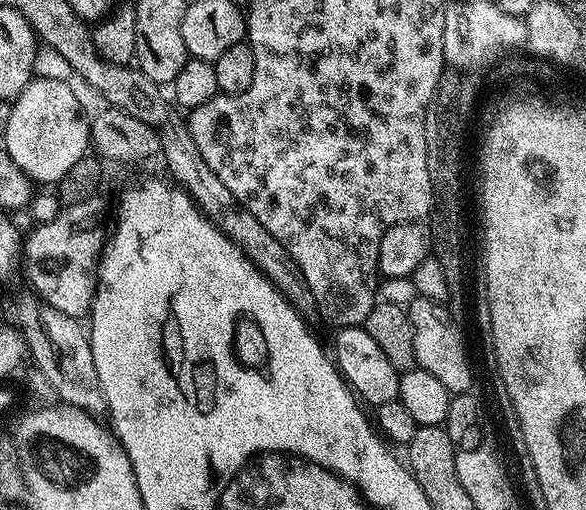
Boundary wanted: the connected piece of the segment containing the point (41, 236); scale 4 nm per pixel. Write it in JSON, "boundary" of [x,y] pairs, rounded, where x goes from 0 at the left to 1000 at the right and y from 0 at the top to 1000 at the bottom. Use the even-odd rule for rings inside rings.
{"boundary":[[[150,400],[121,402],[106,408],[104,420],[87,437],[63,441],[39,473],[39,520],[46,529],[46,551],[65,582],[133,625],[154,612],[159,578],[166,573],[166,524],[172,490],[183,471],[183,449],[152,412]]]}

